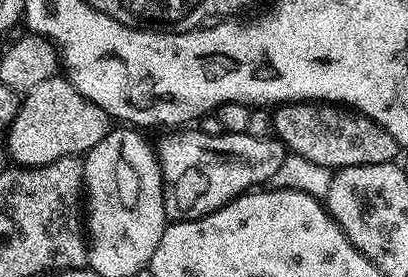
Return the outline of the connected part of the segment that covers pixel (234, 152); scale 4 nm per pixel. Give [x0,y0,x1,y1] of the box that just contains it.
[158,131,289,222]

